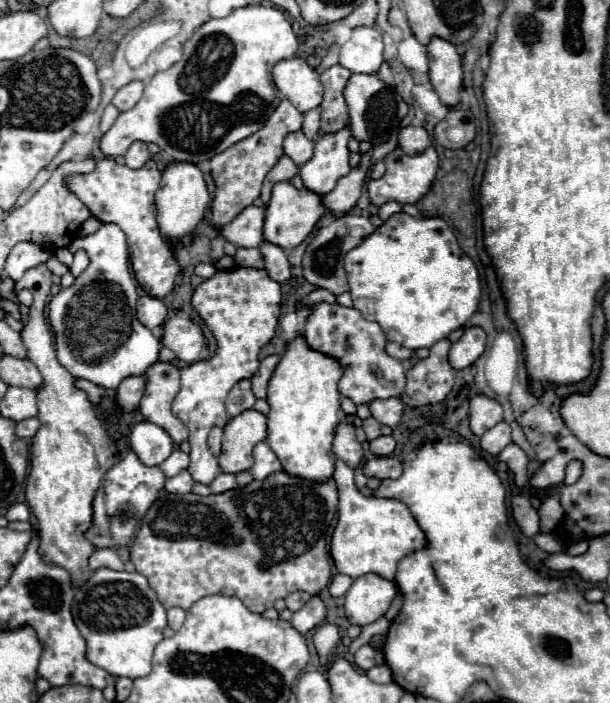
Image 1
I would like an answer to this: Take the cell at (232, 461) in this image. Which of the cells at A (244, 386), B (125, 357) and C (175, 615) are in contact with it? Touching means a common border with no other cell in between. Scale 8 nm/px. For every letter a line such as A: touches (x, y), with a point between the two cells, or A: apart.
A: touches (241, 412)
B: apart
C: apart

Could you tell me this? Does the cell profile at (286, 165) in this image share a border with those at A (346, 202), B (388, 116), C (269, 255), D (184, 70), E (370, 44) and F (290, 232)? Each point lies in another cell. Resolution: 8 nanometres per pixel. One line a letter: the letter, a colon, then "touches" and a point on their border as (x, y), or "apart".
A: apart
B: apart
C: apart
D: apart
E: apart
F: touches (272, 187)

